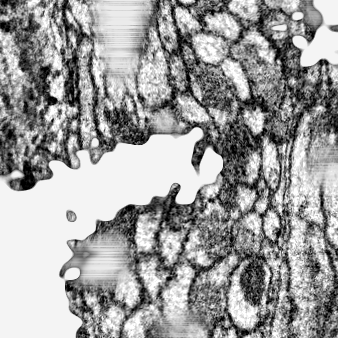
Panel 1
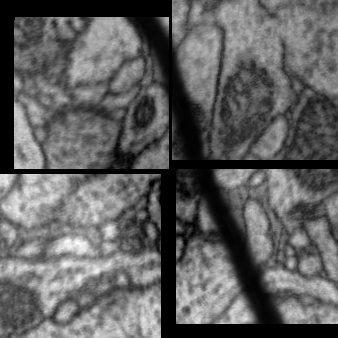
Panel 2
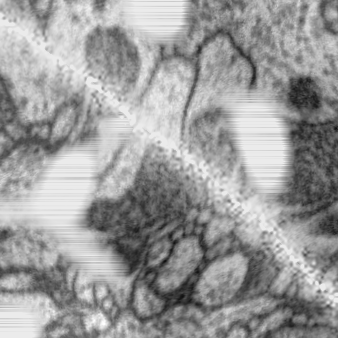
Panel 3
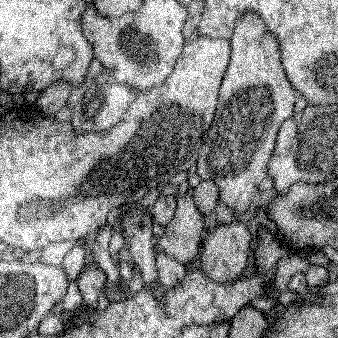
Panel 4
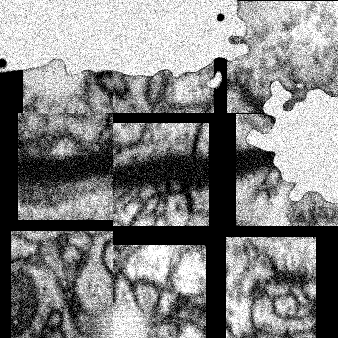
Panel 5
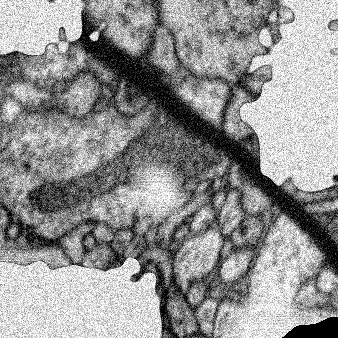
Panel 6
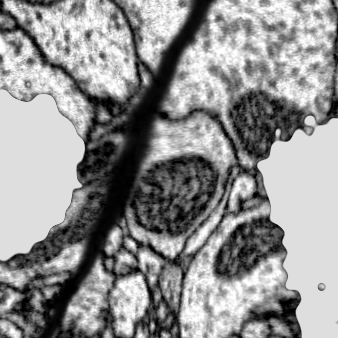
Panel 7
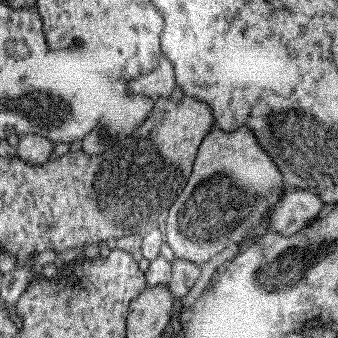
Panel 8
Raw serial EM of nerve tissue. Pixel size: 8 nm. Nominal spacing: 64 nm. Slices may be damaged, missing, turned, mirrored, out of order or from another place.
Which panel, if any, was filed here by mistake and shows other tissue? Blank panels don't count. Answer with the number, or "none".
1

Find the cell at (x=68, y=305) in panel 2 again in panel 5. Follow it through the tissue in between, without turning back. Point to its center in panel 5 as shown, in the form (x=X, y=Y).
(x=54, y=337)

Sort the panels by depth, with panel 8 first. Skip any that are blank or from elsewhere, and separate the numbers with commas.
8, 7, 6, 5, 4, 3, 2

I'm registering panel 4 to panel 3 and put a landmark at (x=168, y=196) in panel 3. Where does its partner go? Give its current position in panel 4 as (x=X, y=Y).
(x=167, y=153)

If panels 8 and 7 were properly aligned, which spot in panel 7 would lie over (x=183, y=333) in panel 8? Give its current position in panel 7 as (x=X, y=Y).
(x=156, y=327)

